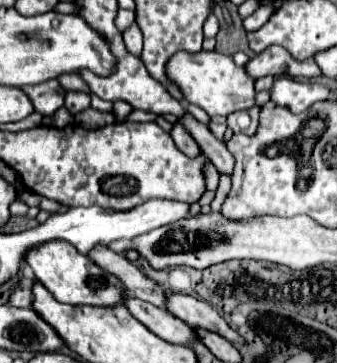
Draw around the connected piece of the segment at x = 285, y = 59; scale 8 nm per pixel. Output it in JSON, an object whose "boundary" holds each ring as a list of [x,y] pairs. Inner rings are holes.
{"boundary":[[[269,47],[269,51],[263,51],[255,55],[247,65],[245,71],[253,77],[265,77],[265,75],[291,75],[291,77],[321,77],[319,67],[313,59],[307,59],[299,63],[289,51],[283,51],[283,47]]]}

